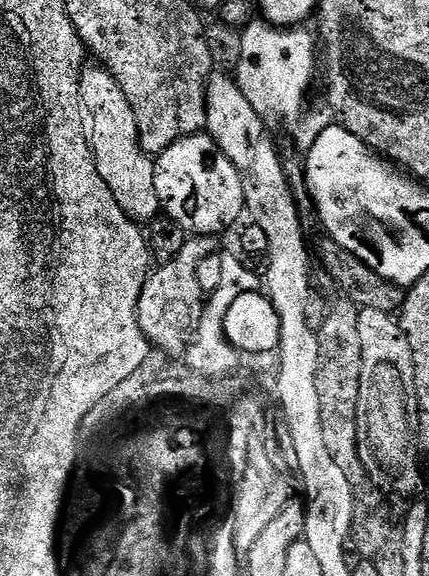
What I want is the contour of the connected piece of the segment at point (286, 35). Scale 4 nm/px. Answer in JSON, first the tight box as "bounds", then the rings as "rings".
{"bounds":[234,20,332,150],"rings":[[[254,20],[241,31],[241,42],[241,55],[234,71],[234,79],[245,99],[252,104],[252,108],[256,109],[258,114],[265,116],[269,121],[270,118],[274,122],[284,119],[284,126],[295,146],[301,150],[309,149],[324,129],[332,124],[329,113],[304,112],[302,108],[304,94],[314,74],[314,62],[316,66],[315,37],[302,31],[302,28],[277,28],[265,21]]]}

